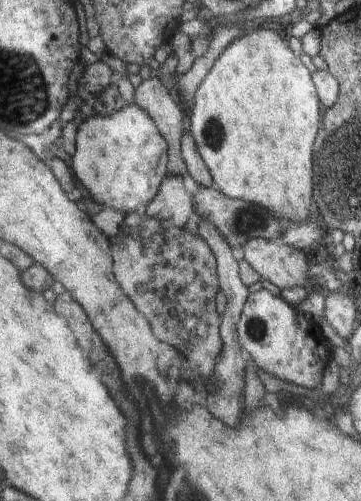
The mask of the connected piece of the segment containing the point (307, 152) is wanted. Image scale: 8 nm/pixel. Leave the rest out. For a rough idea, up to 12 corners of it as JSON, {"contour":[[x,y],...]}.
{"contour":[[275,31],[227,47],[190,134],[229,197],[311,213],[321,107]]}

